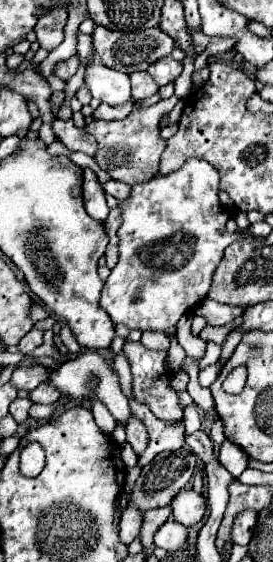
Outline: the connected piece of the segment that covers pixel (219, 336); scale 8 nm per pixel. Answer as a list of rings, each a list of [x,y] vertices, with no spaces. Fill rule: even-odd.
[[[237,317],[234,321],[220,327],[214,327],[207,324],[203,330],[200,332],[199,337],[206,342],[214,342],[218,345],[222,345],[226,336],[233,331],[234,329],[238,328],[242,323],[241,317]]]

